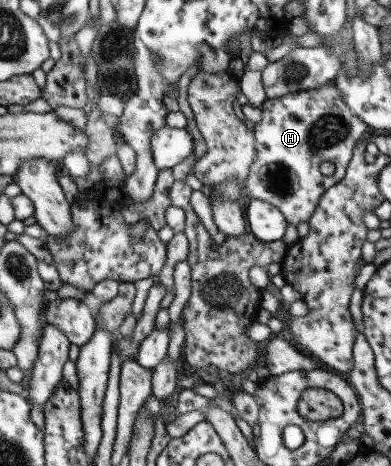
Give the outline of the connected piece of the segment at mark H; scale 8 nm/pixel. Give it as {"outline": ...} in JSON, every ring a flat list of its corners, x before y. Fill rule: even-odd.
{"outline":[[332,82,312,89,296,90,274,99,266,98,260,107,262,117,258,123,251,125,255,156,243,181,243,196,245,200,257,199,268,202,281,211,287,223,292,223,296,227,298,223,307,223,320,194,342,179,354,146,369,129,356,115,350,113,350,109,342,101,339,89,336,89],[322,161,334,165,333,174,330,176,320,174,318,165]]}

